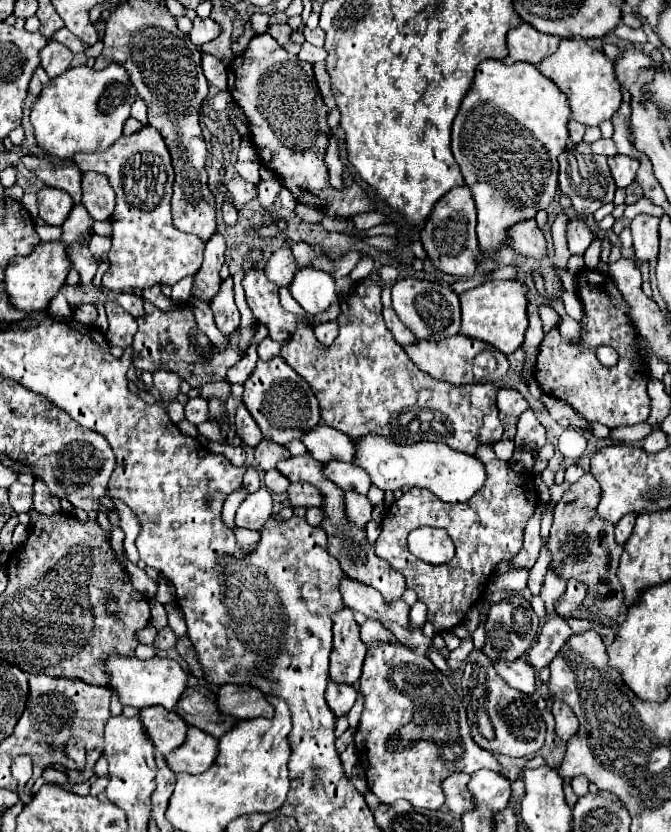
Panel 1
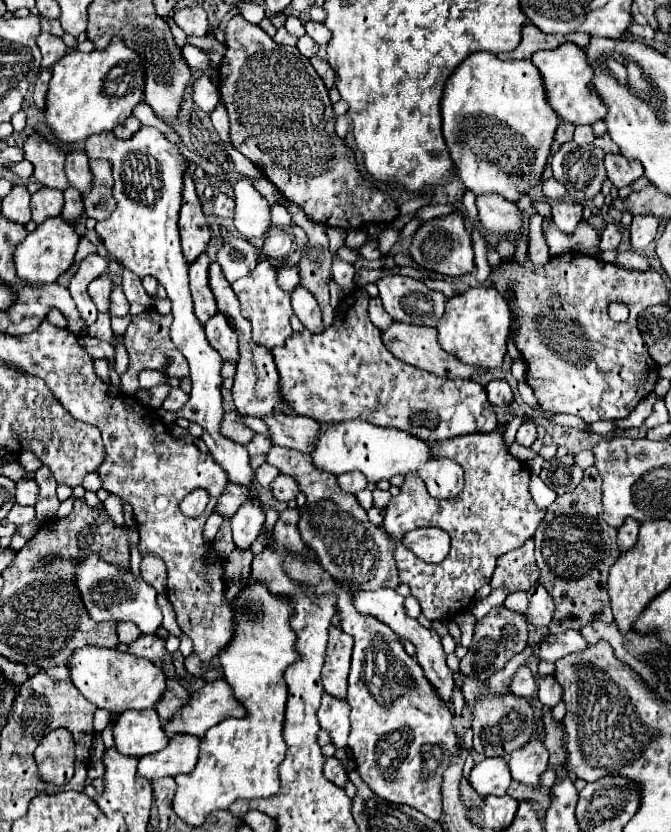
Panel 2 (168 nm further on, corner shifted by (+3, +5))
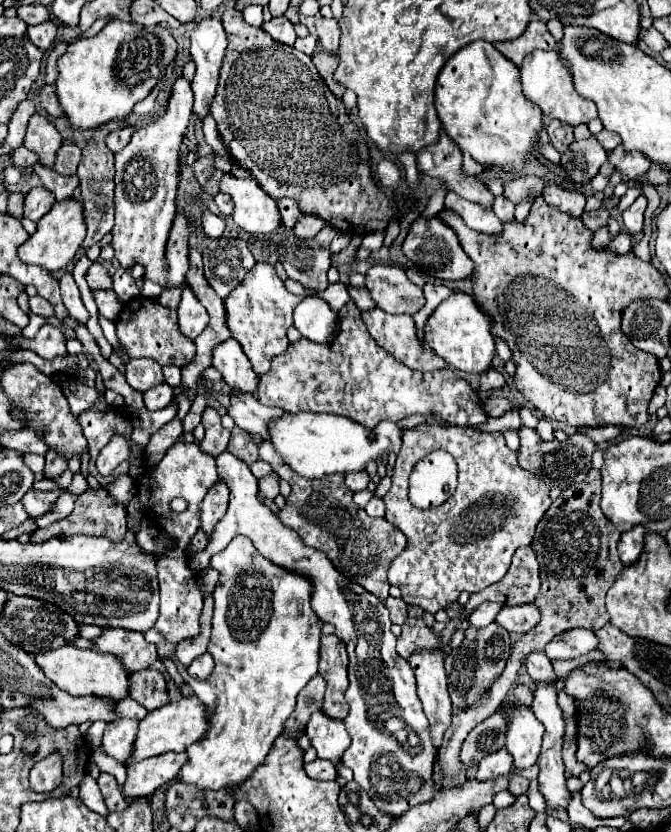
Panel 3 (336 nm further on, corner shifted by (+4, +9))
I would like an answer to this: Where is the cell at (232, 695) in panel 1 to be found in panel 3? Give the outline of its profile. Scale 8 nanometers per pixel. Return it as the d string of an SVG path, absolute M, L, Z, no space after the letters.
M196 696L182 698L180 702L166 704L158 710L152 710L140 722L132 754L124 762L124 766L132 764L132 762L140 762L140 760L150 758L150 756L160 756L160 754L166 754L166 752L184 752L186 746L200 740L206 730L208 730L208 720L204 718L204 708L200 706L200 700Z

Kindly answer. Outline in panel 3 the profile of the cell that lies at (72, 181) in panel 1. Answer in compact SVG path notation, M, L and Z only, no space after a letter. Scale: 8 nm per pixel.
M34 114L28 122L24 146L40 156L40 162L44 166L54 166L56 148L60 148L62 138L56 130L56 126L42 114Z

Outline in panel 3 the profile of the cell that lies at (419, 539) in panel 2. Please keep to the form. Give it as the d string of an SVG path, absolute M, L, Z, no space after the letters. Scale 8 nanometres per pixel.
M266 440L260 446L260 458L268 462L272 470L292 488L290 496L286 498L286 506L276 514L280 522L298 532L306 546L322 550L332 560L336 570L340 570L340 574L364 586L384 602L390 588L386 572L390 568L390 562L406 546L404 534L398 534L398 530L386 518L370 518L362 508L358 508L352 502L354 492L344 484L344 474L326 476L320 480L302 478L272 450L270 442Z

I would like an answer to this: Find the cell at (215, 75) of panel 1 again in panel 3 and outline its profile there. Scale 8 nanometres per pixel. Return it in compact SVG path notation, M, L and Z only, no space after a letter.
M110 20L96 36L92 38L78 38L68 44L68 50L58 58L60 76L56 80L56 94L58 100L74 128L98 128L110 120L124 118L132 112L134 104L144 100L152 88L164 78L168 64L176 56L176 40L172 38L170 30L162 28L160 24L142 26L136 22L124 20Z

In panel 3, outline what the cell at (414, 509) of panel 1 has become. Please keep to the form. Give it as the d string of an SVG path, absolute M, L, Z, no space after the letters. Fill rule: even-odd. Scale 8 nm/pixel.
M422 422L420 426L406 430L402 436L402 448L392 470L392 488L384 496L386 514L384 518L396 526L408 540L404 552L396 556L388 570L388 582L402 590L406 604L416 604L426 612L436 614L450 602L456 602L460 592L480 592L486 586L500 582L508 572L510 558L520 546L528 546L534 538L536 526L550 508L550 486L536 478L532 472L518 466L516 452L504 444L500 432L480 432L476 428L440 426L436 422ZM432 450L446 450L458 464L458 486L456 492L438 508L416 510L408 502L408 474L412 466Z

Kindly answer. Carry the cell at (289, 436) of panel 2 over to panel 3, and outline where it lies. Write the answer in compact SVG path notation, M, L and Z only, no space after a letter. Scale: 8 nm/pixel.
M230 394L230 404L226 412L234 418L238 428L258 434L264 440L268 438L268 422L284 414L282 410L260 404L254 394Z

